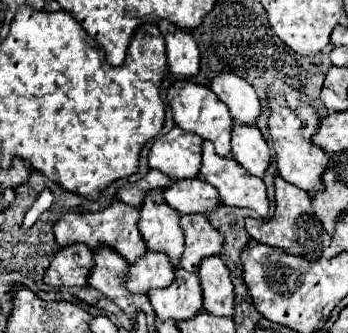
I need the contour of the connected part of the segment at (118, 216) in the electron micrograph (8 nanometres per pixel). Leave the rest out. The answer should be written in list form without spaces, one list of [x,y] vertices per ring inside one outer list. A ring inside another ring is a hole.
[[[114,200],[110,206],[106,206],[104,210],[98,210],[98,212],[74,212],[74,210],[70,210],[68,214],[62,214],[60,220],[56,220],[56,224],[54,224],[56,242],[60,246],[84,242],[90,248],[110,244],[110,248],[120,252],[128,262],[134,262],[138,256],[142,256],[146,252],[146,244],[144,244],[144,240],[138,232],[138,226],[136,226],[138,216],[140,216],[138,208],[122,204],[120,200]]]

